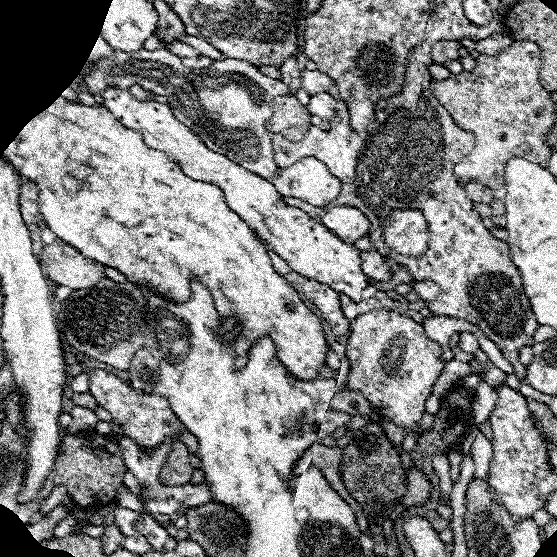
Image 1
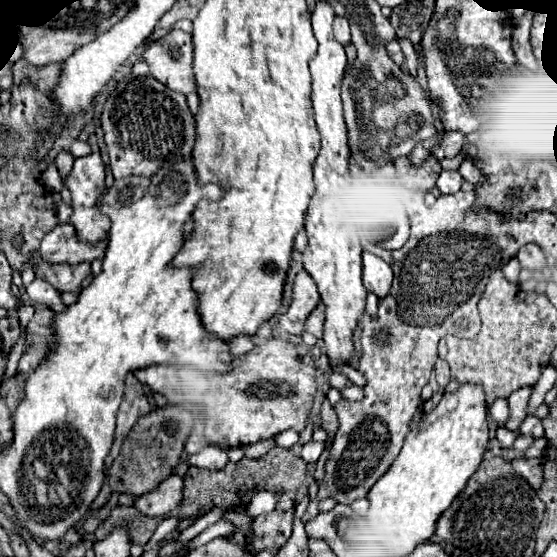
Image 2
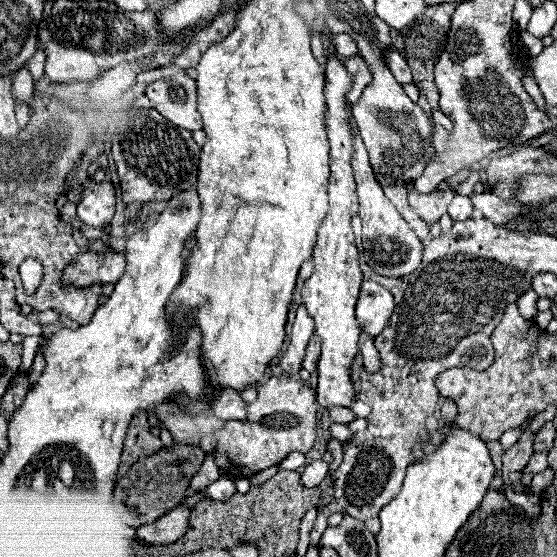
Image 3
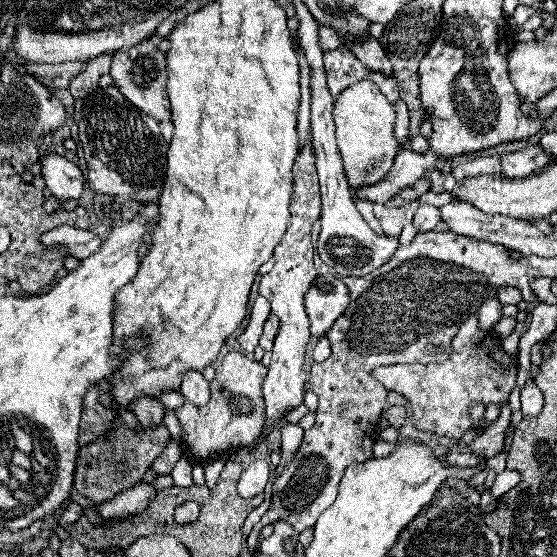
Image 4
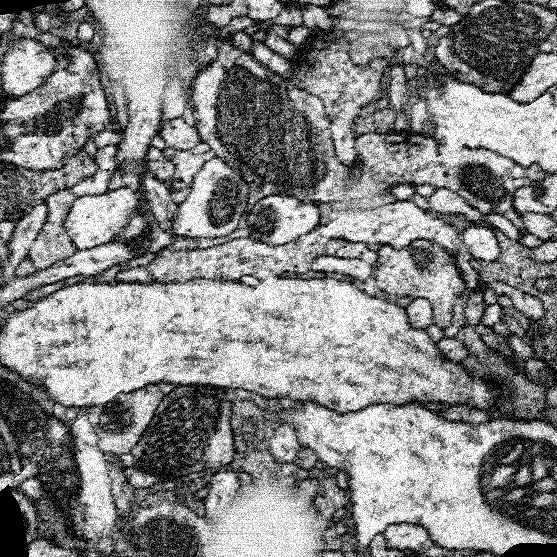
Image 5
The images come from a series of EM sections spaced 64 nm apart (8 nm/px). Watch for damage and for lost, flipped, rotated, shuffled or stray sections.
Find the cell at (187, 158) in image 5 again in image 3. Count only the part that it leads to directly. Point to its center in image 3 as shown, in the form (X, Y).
(435, 207)

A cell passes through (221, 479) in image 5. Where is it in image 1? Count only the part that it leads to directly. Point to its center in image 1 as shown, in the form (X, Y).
(147, 418)

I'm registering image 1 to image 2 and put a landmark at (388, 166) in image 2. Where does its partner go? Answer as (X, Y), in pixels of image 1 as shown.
(274, 142)

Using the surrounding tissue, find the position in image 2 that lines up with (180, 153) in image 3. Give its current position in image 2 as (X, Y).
(174, 126)

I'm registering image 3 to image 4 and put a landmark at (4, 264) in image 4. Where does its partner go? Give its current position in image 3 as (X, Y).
(45, 295)

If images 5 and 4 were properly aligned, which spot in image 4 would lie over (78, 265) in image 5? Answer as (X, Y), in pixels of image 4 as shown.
(319, 93)

